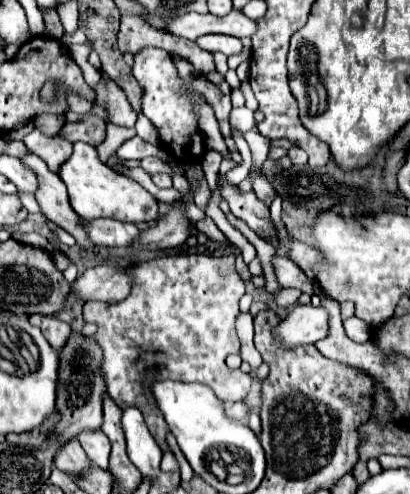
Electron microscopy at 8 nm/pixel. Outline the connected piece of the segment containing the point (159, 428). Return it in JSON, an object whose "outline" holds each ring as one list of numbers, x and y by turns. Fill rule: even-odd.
{"outline":[[174,254,174,256,162,256,154,258,152,262,142,262,142,270,136,270,134,274,134,286,132,292,124,302,118,302,116,306,107,306,107,303,98,301,86,302,83,306,83,317,86,322,98,324,98,332,94,334,96,340,100,340,100,346,104,350,104,380,108,394,118,402,120,408,124,406,136,406,144,410,144,420,160,444,162,450,168,448,166,444,166,432,168,426,158,410,154,410,154,404,144,396,142,390,142,376,148,368,160,371,160,380,180,380,180,382,202,382,214,390,214,394,220,400,238,402,242,400,252,384,252,378,246,376,242,370,230,370,224,362,224,358,232,352,240,350,238,334,236,334,236,318,240,314,240,298,244,296,244,282,234,270,234,256,206,256,206,254]]}

